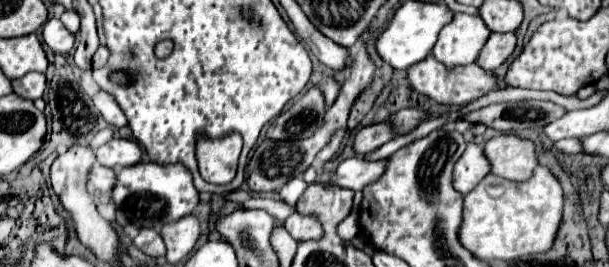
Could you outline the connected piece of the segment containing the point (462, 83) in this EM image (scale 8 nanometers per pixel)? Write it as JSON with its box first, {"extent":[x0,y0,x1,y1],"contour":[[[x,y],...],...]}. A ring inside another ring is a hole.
{"extent":[406,54,506,106],"contour":[[[432,54],[426,56],[424,60],[412,64],[406,70],[406,78],[412,90],[416,90],[418,94],[424,94],[440,104],[450,104],[450,106],[464,106],[474,102],[476,98],[488,94],[490,90],[496,90],[500,86],[506,86],[502,78],[494,78],[494,74],[484,72],[482,68],[478,68],[478,64],[468,64],[462,68],[446,68],[442,62],[438,62]]]}

